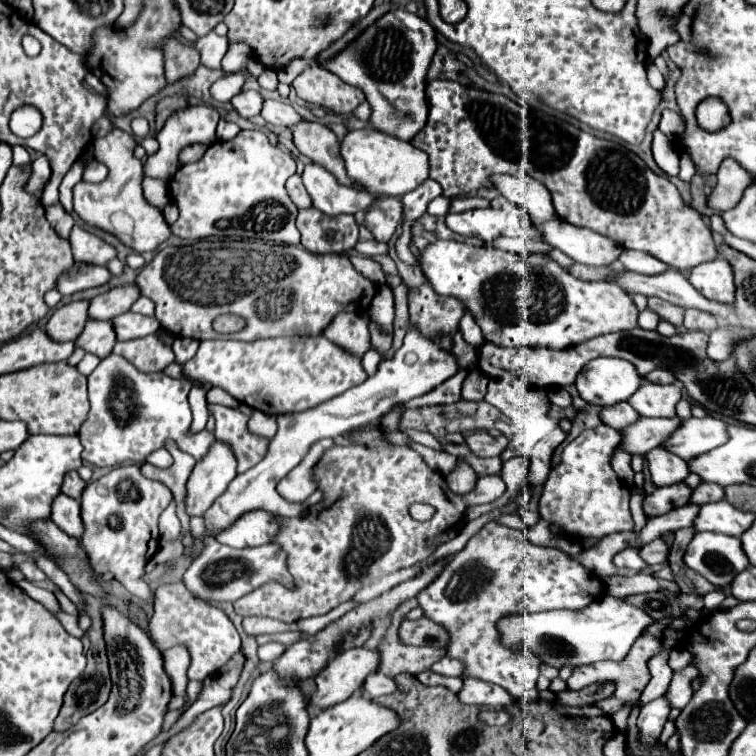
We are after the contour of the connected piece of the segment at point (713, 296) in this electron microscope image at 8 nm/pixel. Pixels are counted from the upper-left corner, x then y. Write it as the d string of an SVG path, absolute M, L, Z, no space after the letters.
M715 258L711 262L703 262L695 266L691 270L689 282L705 298L721 304L733 304L735 298L733 270L725 258Z

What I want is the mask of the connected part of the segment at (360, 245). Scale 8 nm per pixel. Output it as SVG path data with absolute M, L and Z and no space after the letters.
M369 240L369 242L357 242L355 250L357 250L357 252L361 252L361 254L365 254L365 256L387 254L387 244L385 244L385 242L377 242L377 240Z

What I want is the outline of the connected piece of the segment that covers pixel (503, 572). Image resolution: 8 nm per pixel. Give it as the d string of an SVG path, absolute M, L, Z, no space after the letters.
M487 522L467 544L461 552L453 554L451 562L447 562L443 566L443 570L439 572L439 576L427 586L423 588L419 594L417 594L417 600L419 600L419 606L425 610L425 616L431 618L433 622L441 624L447 628L447 632L451 634L451 642L449 642L449 648L447 648L447 656L455 656L459 660L465 662L465 672L463 672L463 678L465 676L471 676L471 678L481 678L485 682L491 682L491 684L497 684L501 688L505 688L513 698L539 698L539 692L535 688L535 682L537 682L537 676L539 676L539 668L541 668L541 658L537 654L533 654L529 648L527 650L521 650L521 652L515 652L515 650L509 650L507 646L503 648L501 644L501 636L497 632L497 622L507 616L507 614L535 614L535 612L545 612L545 610L583 610L585 606L589 606L591 602L595 602L595 596L603 596L605 594L605 584L603 580L599 580L595 574L591 574L583 564L577 564L573 558L569 558L567 554L563 554L559 548L541 548L541 546L533 546L529 540L523 540L523 534L521 534L521 540L517 540L517 530L511 530L499 522Z

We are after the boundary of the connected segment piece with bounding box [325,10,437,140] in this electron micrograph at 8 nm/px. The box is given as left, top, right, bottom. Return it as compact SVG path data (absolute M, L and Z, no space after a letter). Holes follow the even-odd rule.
M395 10L379 18L373 26L369 26L339 56L325 62L325 68L337 74L345 84L363 90L373 110L369 126L373 126L379 132L397 136L401 140L411 140L427 124L429 106L425 100L425 84L435 50L437 40L431 24L415 14ZM387 114L409 118L385 118Z

